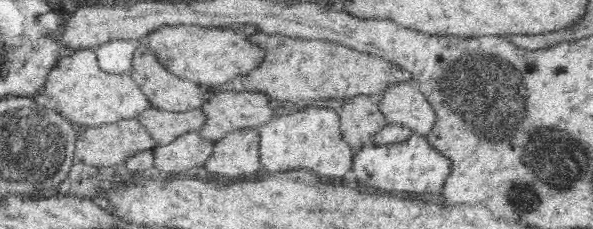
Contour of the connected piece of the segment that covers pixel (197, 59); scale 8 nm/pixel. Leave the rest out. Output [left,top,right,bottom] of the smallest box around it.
[145,25,267,87]

